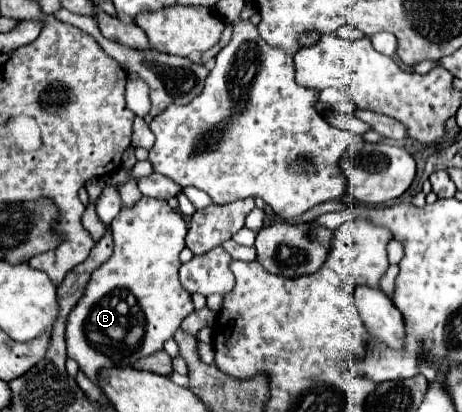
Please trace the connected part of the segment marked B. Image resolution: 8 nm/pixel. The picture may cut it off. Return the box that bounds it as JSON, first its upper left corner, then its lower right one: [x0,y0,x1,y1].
[67,195,195,383]

